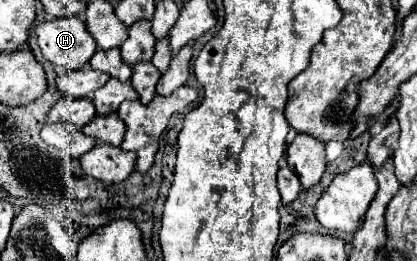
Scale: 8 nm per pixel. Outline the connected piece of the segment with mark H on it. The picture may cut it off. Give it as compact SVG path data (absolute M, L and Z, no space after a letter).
M78 16L46 20L38 24L36 36L42 56L64 70L82 70L96 54L96 42Z

